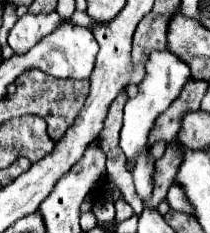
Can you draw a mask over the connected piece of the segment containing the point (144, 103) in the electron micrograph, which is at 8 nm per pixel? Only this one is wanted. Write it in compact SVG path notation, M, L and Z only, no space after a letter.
M152 51L150 63L146 63L146 77L140 83L140 93L134 99L130 99L124 107L119 146L124 151L126 159L132 161L132 177L134 177L134 185L142 201L150 201L152 191L154 191L156 159L150 155L150 145L148 145L150 131L154 129L158 115L162 115L170 107L170 103L180 95L188 77L190 77L190 69L174 53Z

